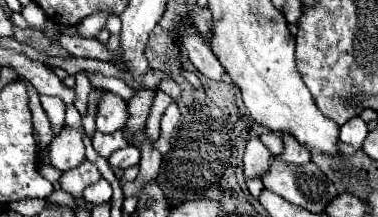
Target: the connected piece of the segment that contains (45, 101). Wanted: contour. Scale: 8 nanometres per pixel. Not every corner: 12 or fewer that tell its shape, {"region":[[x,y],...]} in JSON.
{"region":[[39,95],[54,135],[65,125],[66,105],[58,97]]}

